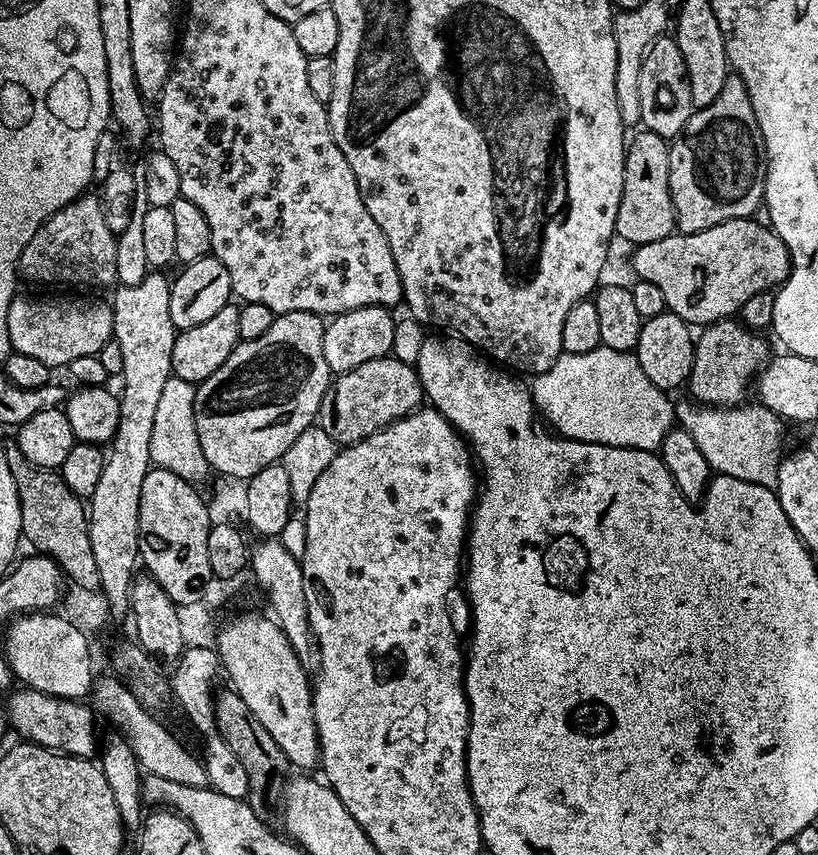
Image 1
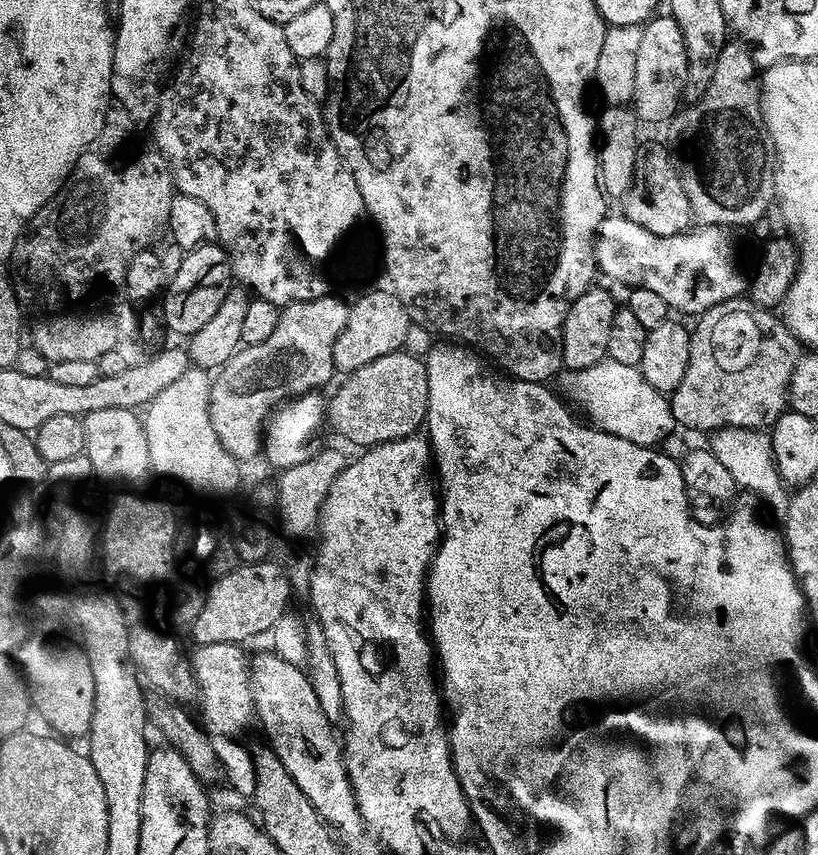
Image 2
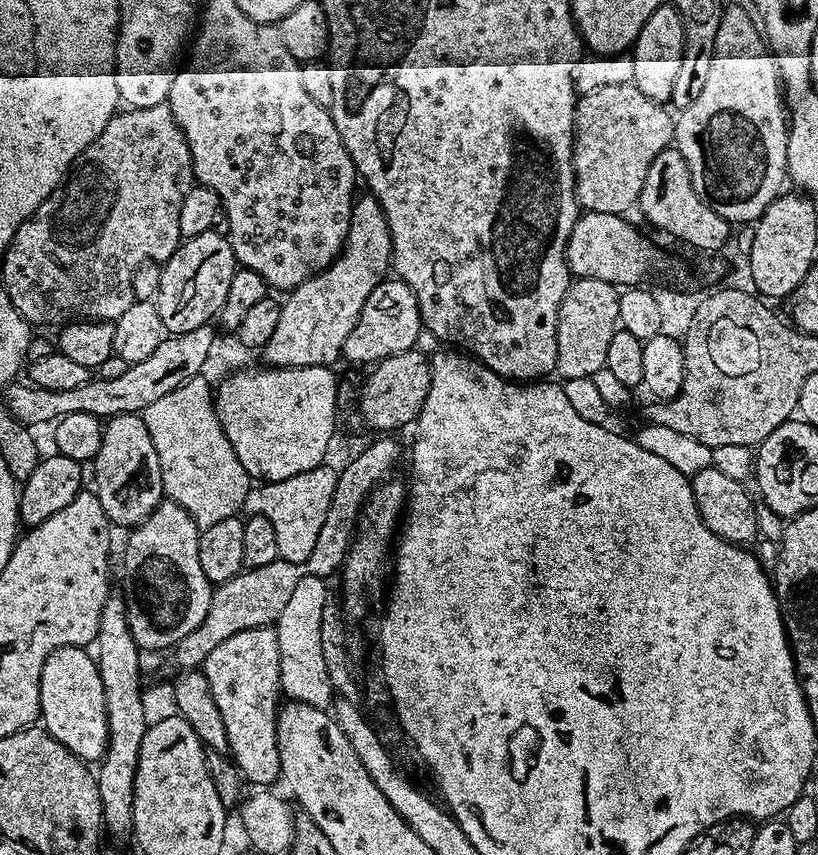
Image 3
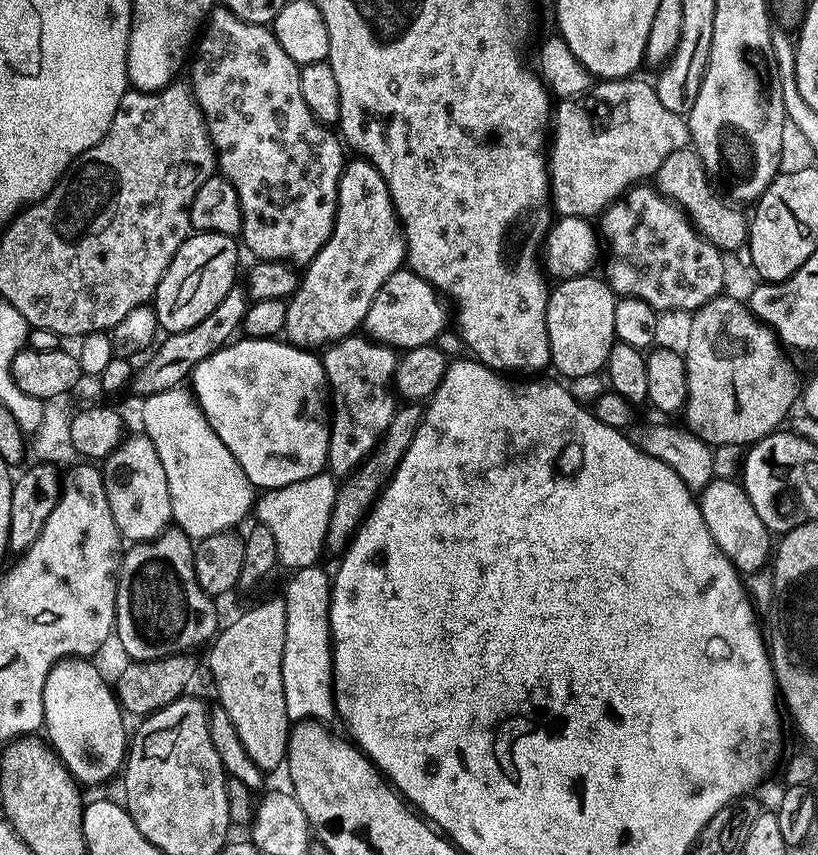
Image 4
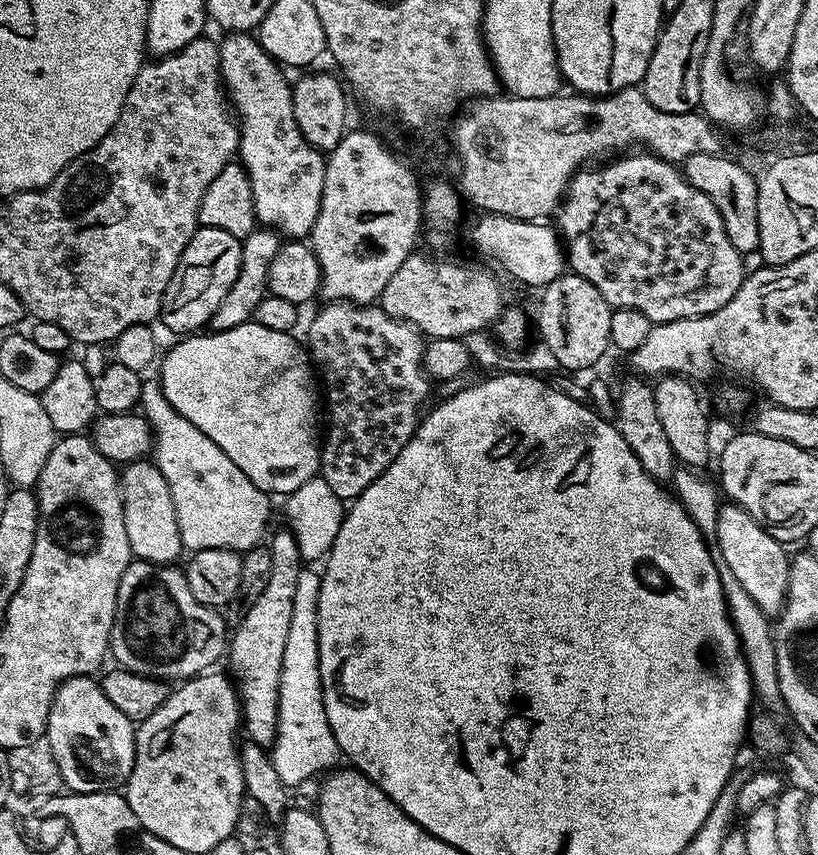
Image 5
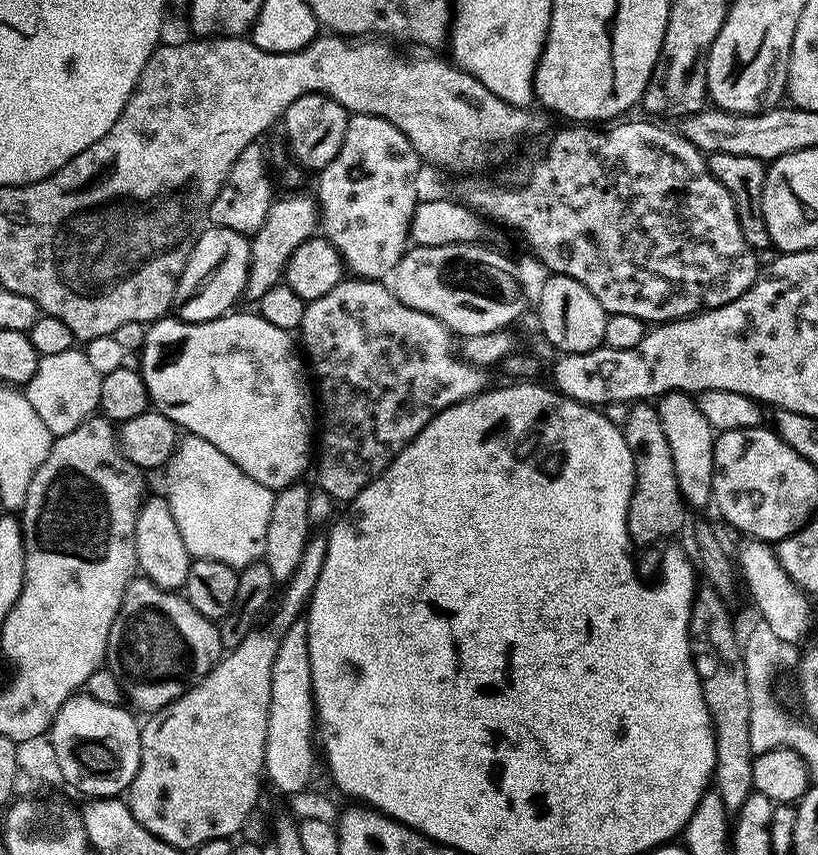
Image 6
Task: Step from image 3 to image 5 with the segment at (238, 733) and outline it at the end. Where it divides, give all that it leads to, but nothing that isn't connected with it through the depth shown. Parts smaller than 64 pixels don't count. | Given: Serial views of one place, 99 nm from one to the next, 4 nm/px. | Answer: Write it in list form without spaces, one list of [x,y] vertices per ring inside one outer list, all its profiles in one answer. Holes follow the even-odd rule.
[[[289,530],[276,532],[267,541],[267,548],[272,555],[270,562],[270,578],[266,581],[266,587],[262,594],[254,598],[254,602],[247,605],[244,617],[240,620],[240,625],[236,628],[236,633],[231,633],[230,643],[226,648],[226,661],[232,667],[230,671],[231,679],[234,681],[236,691],[240,698],[240,715],[242,717],[243,731],[248,731],[247,739],[253,744],[261,744],[263,748],[271,749],[276,732],[278,730],[278,704],[279,704],[279,684],[282,674],[283,651],[286,648],[287,636],[290,634],[291,622],[297,619],[296,600],[301,595],[302,585],[302,559],[299,554],[298,542],[294,534]]]

